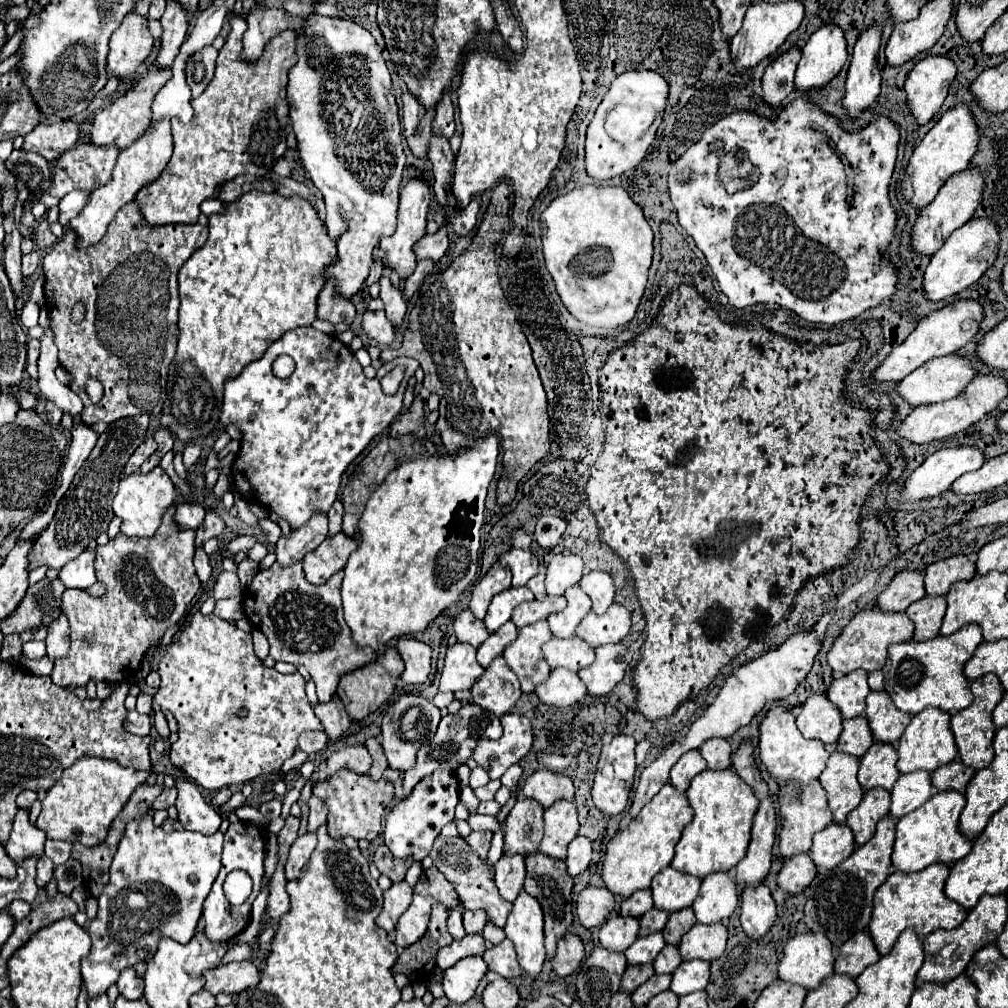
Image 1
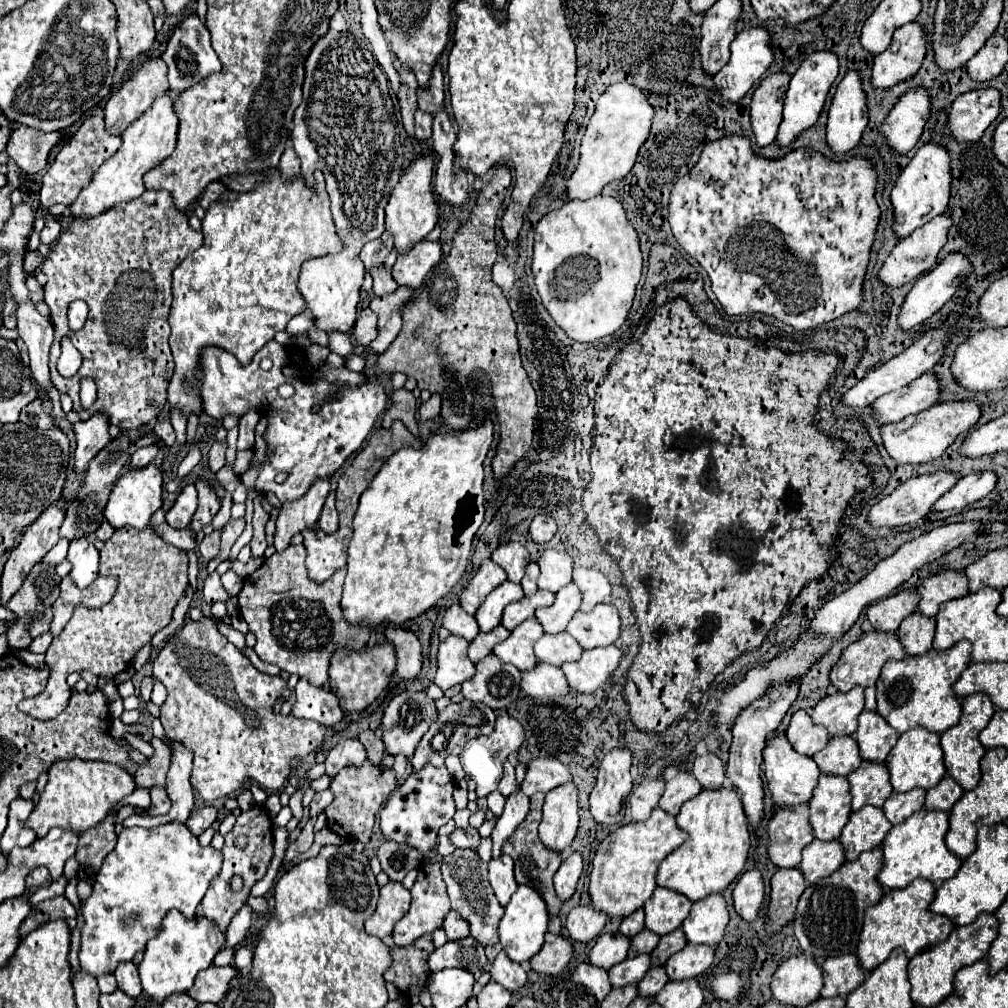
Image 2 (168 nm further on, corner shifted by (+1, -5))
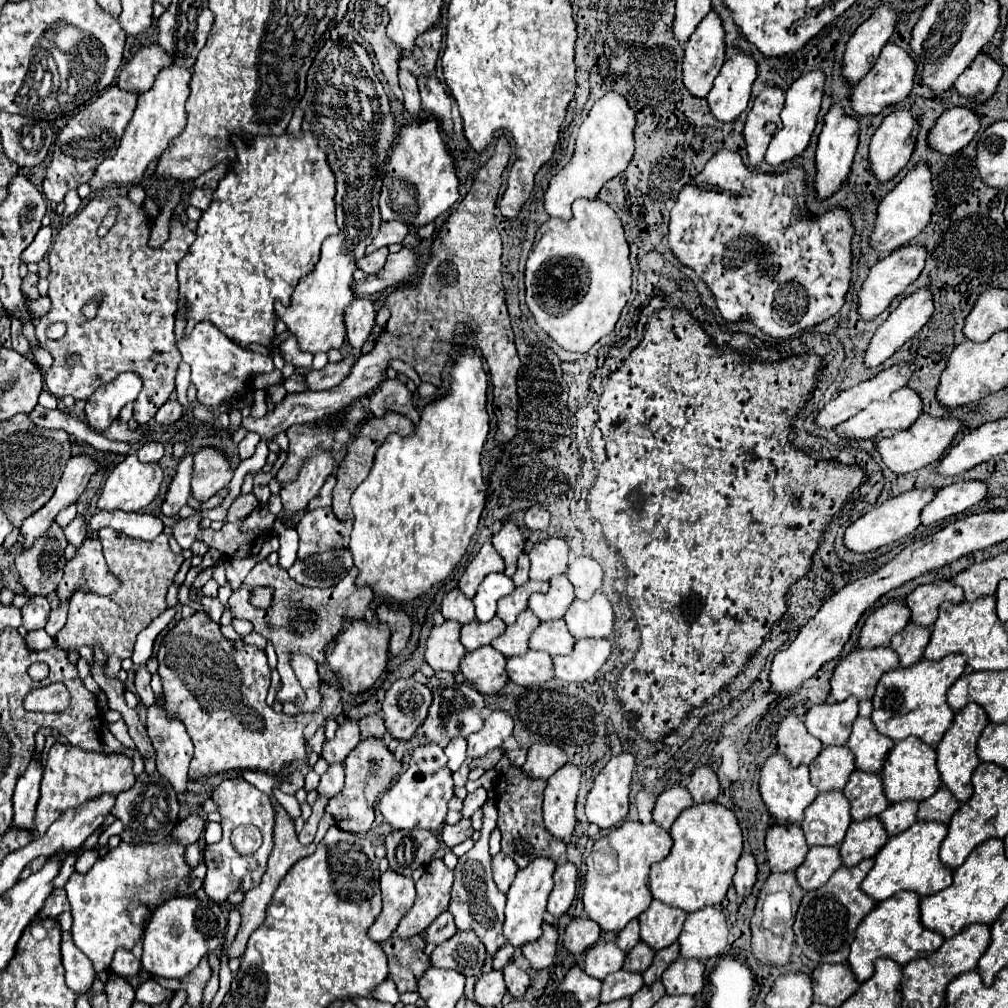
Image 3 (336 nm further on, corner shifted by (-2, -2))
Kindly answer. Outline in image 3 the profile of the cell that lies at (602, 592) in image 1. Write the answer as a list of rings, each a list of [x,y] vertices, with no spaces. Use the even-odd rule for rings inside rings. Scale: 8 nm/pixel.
[[[577,557],[569,563],[567,573],[569,581],[575,587],[575,597],[577,599],[589,599],[595,591],[601,589],[601,579],[603,579],[603,569],[601,565],[591,559],[591,557]]]

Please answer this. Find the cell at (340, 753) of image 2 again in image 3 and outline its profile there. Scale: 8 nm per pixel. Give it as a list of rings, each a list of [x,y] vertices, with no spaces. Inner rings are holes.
[[[345,721],[337,727],[335,737],[323,743],[321,757],[327,759],[327,763],[343,763],[345,757],[349,755],[349,751],[355,749],[359,739],[361,739],[361,735],[359,735],[357,723],[355,721]]]

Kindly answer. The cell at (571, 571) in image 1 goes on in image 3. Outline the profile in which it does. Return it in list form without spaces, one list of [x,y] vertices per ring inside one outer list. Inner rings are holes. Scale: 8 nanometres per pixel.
[[[549,537],[545,541],[539,541],[533,545],[529,551],[531,559],[531,569],[529,569],[529,579],[537,581],[547,581],[551,575],[565,573],[567,569],[567,543],[565,539]]]

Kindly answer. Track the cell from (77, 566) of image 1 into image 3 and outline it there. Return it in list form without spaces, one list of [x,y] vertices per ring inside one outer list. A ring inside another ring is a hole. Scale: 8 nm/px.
[[[77,515],[77,517],[65,527],[65,535],[67,535],[67,541],[69,541],[69,543],[73,543],[75,547],[81,547],[83,539],[87,537],[85,517],[83,517],[83,515]]]

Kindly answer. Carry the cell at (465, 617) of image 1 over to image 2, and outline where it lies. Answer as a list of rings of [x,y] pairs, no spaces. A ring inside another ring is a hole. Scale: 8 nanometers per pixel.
[[[454,604],[454,606],[450,606],[446,610],[446,614],[444,614],[444,628],[450,630],[454,636],[466,638],[468,642],[472,642],[478,636],[478,632],[480,632],[476,618],[470,616],[470,614],[464,614],[460,604]]]

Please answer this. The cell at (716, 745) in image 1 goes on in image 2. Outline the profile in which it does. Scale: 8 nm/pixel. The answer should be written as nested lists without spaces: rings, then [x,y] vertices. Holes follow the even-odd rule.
[[[700,752],[692,766],[694,778],[702,784],[702,788],[708,788],[708,790],[720,788],[724,784],[724,770],[726,770],[726,764],[714,752]]]

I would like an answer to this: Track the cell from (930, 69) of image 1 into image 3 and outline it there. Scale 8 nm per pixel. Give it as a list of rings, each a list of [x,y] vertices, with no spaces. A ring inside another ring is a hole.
[[[899,109],[883,119],[869,147],[869,171],[879,183],[893,179],[907,165],[917,129],[919,125],[907,109]]]

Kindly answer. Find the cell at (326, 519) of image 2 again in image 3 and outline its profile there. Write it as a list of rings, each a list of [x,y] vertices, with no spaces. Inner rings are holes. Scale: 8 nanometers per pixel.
[[[329,475],[325,485],[321,487],[319,495],[315,499],[311,499],[311,503],[307,505],[309,509],[319,509],[319,507],[331,507],[331,491],[335,487],[335,475]]]

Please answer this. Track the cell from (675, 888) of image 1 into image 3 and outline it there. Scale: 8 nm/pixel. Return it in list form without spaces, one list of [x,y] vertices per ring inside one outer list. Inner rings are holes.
[[[653,901],[649,909],[639,915],[641,941],[647,943],[653,951],[669,947],[671,943],[677,941],[685,917],[687,915],[683,915],[683,911],[663,907],[663,903]]]

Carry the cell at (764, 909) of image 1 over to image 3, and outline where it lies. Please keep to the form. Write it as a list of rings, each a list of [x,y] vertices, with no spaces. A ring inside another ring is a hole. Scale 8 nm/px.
[[[743,853],[737,861],[737,873],[733,875],[733,885],[735,885],[737,893],[743,897],[749,895],[755,879],[757,879],[757,863],[755,863],[753,855]]]

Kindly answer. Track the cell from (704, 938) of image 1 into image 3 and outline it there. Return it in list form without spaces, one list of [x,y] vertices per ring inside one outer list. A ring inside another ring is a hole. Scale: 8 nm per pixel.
[[[677,959],[661,977],[667,995],[697,995],[703,989],[703,963]]]

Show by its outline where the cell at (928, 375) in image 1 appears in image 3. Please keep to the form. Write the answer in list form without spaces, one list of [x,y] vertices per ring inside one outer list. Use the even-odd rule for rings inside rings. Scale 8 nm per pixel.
[[[903,387],[883,401],[875,401],[855,417],[837,425],[841,439],[873,439],[883,429],[907,429],[921,415],[921,399],[915,391]]]

